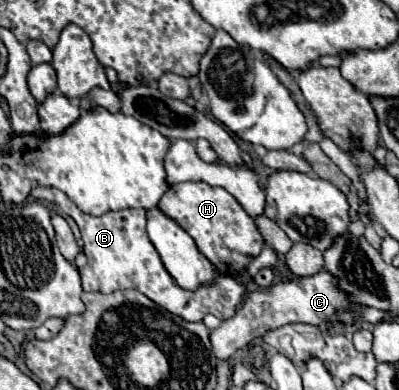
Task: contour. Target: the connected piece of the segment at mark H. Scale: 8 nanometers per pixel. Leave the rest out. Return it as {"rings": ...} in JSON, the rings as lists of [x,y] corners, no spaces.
{"rings":[[[206,183],[172,185],[160,199],[158,209],[174,219],[196,241],[198,251],[210,259],[220,275],[236,275],[262,251],[264,239],[258,233],[252,217],[222,187],[212,187]]]}

